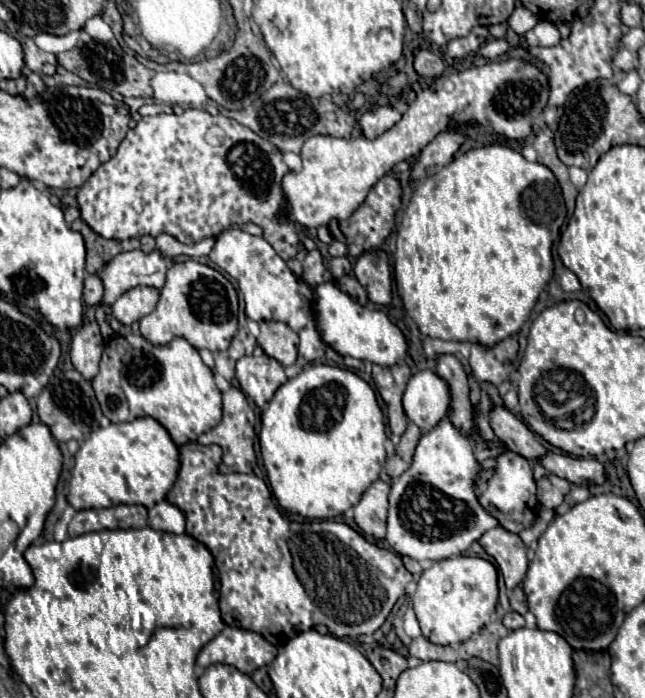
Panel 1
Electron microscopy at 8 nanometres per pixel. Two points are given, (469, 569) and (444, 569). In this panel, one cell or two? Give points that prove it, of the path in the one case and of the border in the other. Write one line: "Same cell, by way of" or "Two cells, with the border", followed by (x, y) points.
Same cell, by way of (469, 567)

